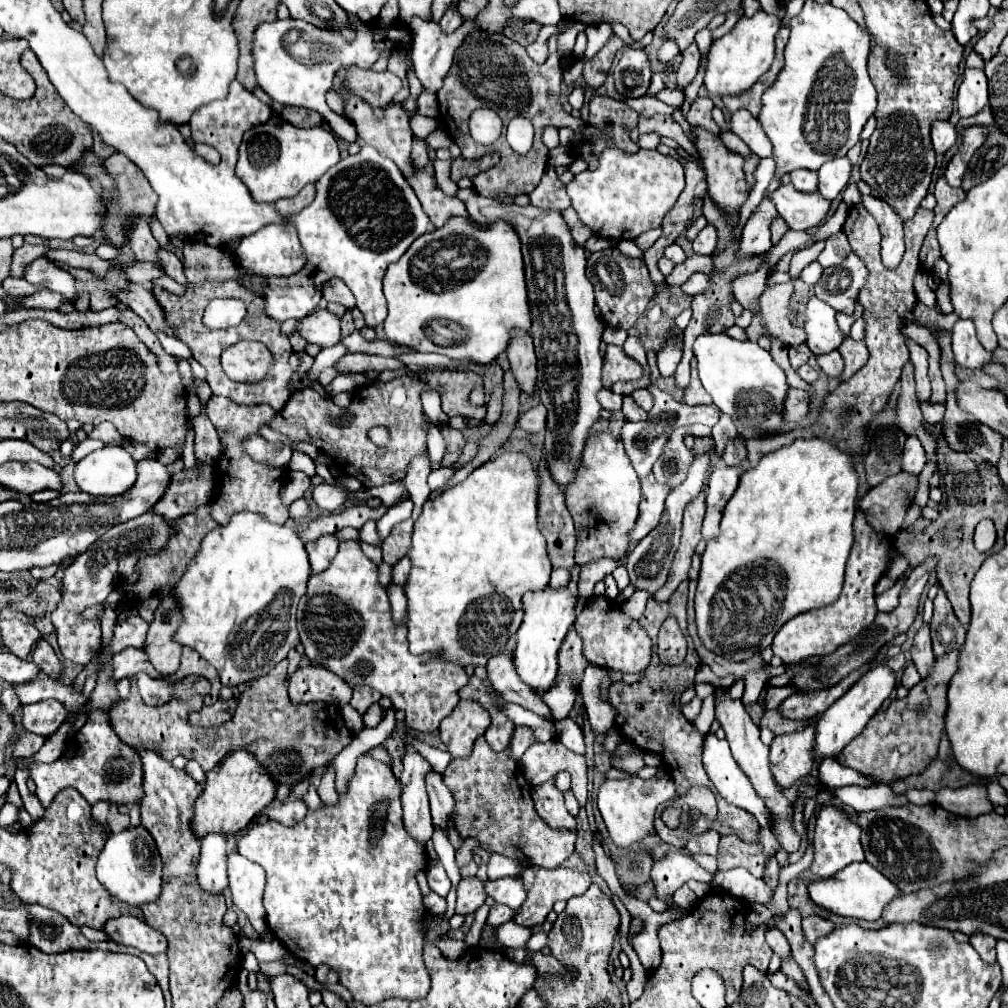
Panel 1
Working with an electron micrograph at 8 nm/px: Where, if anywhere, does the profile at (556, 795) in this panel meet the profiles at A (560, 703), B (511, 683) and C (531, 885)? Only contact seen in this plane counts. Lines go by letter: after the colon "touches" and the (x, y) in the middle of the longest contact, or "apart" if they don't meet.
A: apart
B: apart
C: apart

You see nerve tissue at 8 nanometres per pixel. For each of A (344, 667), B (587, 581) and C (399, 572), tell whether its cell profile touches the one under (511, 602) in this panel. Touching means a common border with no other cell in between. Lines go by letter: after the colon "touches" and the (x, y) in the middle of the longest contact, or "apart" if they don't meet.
A: touches (428, 653)
B: apart
C: touches (408, 570)

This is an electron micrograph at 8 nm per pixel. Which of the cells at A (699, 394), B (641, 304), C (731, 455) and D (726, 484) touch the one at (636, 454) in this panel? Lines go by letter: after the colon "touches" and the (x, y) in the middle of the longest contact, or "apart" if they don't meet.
A: touches (696, 404)
B: apart
C: apart
D: apart

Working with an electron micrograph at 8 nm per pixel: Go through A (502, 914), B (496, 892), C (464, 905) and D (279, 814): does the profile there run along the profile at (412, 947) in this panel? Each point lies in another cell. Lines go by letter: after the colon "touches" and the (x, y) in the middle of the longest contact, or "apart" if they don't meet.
A: apart
B: apart
C: apart
D: touches (288, 825)

